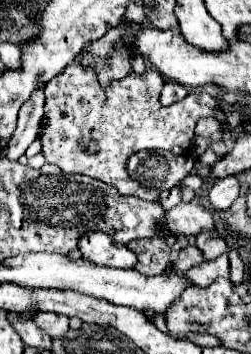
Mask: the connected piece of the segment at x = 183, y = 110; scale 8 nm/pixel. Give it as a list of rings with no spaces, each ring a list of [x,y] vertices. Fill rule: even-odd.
[[[79,56],[61,74],[45,86],[45,118],[39,134],[43,156],[49,164],[59,166],[69,174],[85,174],[97,178],[125,196],[159,202],[159,190],[149,190],[129,178],[127,160],[131,154],[145,148],[159,148],[171,154],[187,154],[193,146],[195,126],[199,118],[215,116],[219,102],[207,90],[185,96],[173,106],[161,106],[156,91],[164,85],[161,73],[147,64],[143,76],[131,72],[123,80],[101,88],[91,68],[79,64]],[[153,80],[153,82],[151,82]]]

